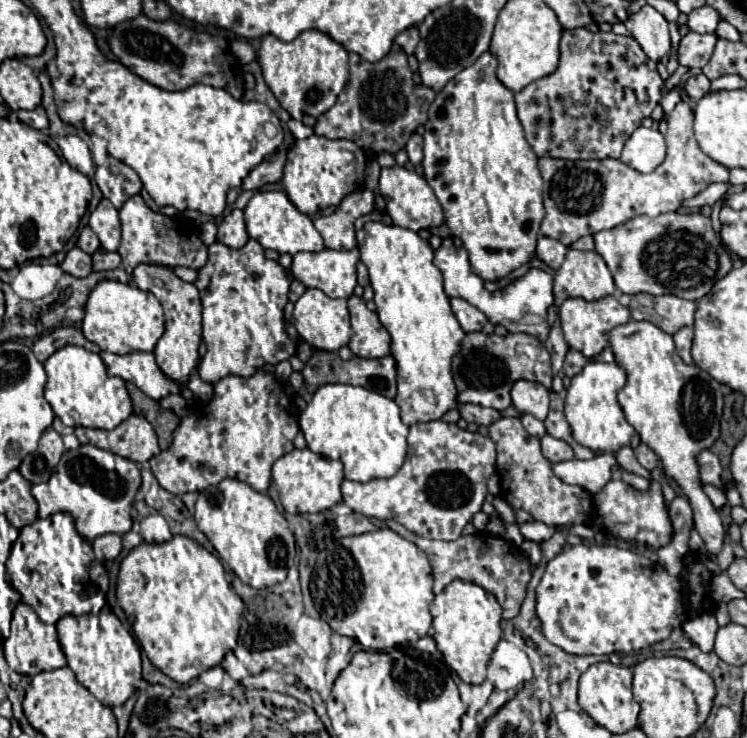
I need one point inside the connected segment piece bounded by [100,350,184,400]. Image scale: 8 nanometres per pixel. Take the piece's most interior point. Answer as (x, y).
(140, 368)

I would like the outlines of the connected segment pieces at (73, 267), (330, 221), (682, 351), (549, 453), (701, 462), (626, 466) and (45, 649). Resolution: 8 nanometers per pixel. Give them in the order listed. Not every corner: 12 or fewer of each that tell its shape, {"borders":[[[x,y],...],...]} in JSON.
{"borders":[[[72,248],[60,264],[66,274],[86,278],[92,258]],[[374,192],[346,196],[336,212],[318,216],[326,248],[356,248],[354,222],[374,210]],[[682,328],[674,334],[676,352],[686,364],[692,364],[690,346],[694,328]],[[542,436],[540,446],[548,462],[572,460],[572,448],[558,438]],[[708,450],[696,456],[700,480],[722,486],[722,466]],[[630,446],[614,456],[626,472],[652,480],[650,472],[638,464]],[[24,602],[4,656],[24,676],[66,666],[56,626]]]}

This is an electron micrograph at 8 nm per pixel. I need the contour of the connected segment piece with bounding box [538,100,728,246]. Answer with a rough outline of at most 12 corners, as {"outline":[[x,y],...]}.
{"outline":[[680,100],[650,174],[608,158],[540,158],[540,234],[570,246],[676,210],[728,170]]}

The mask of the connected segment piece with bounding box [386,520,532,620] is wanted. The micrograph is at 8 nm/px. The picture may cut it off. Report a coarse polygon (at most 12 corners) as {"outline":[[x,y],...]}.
{"outline":[[386,526],[426,552],[434,594],[452,580],[492,592],[510,620],[532,568],[508,540],[470,534],[428,540]]}

